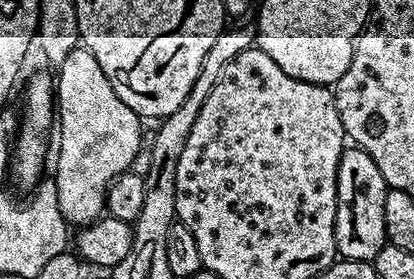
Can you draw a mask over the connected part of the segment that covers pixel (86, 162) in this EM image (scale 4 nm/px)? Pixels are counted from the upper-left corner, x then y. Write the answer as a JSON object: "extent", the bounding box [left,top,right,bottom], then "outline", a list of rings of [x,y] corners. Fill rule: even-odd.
{"extent":[54,47,142,227],"outline":[[[78,47],[74,51],[65,53],[64,62],[58,66],[55,83],[58,137],[60,133],[60,150],[57,153],[55,150],[54,153],[54,165],[56,161],[54,180],[57,185],[58,204],[69,226],[88,227],[105,216],[108,189],[112,182],[117,181],[121,175],[131,170],[135,157],[141,151],[142,118],[130,107],[126,107],[122,99],[118,99],[114,87],[110,87],[110,79],[106,79],[106,71],[102,71],[98,59],[94,59],[89,49]]]}

